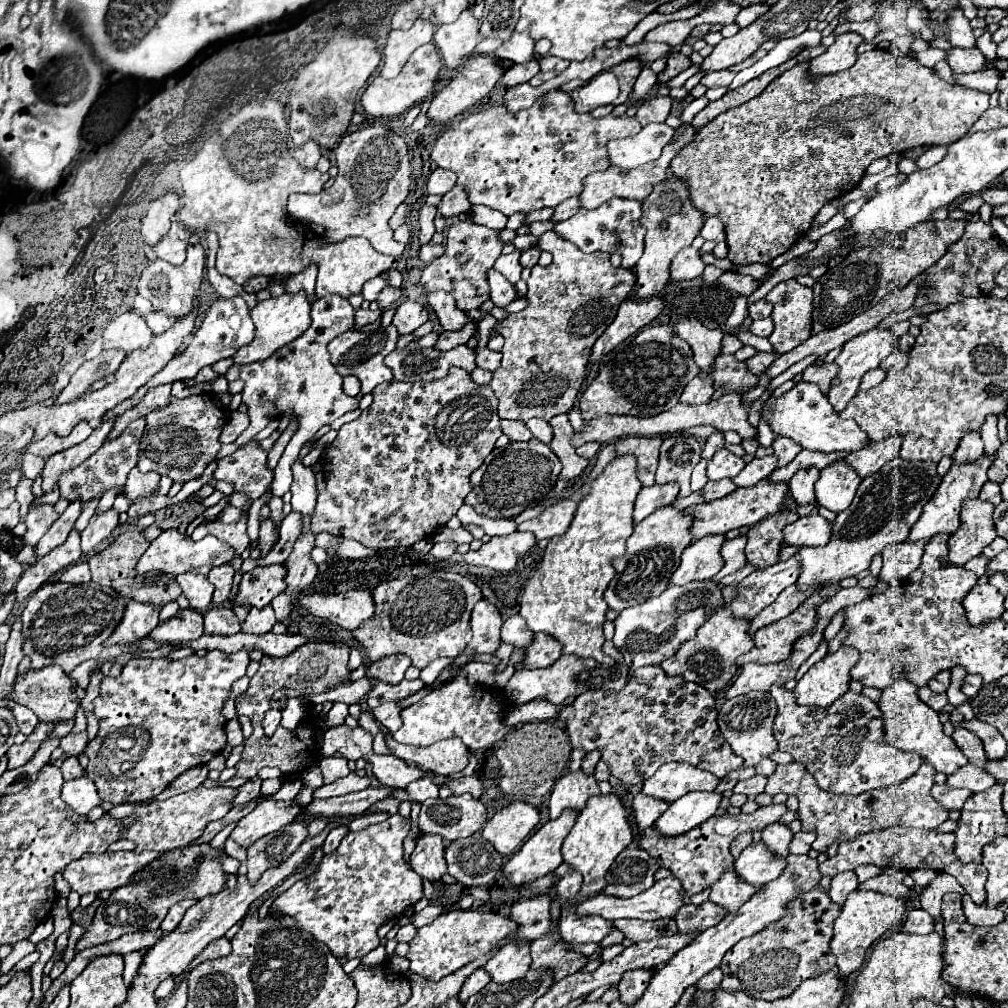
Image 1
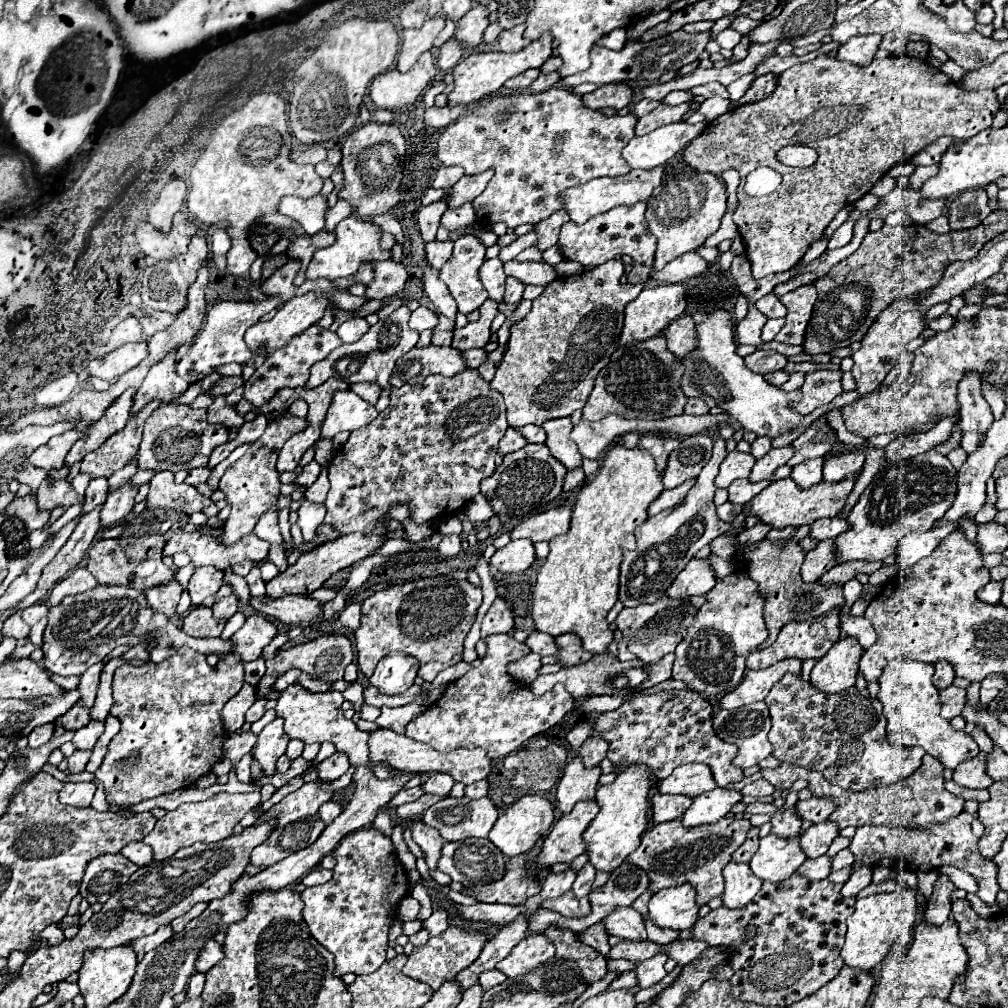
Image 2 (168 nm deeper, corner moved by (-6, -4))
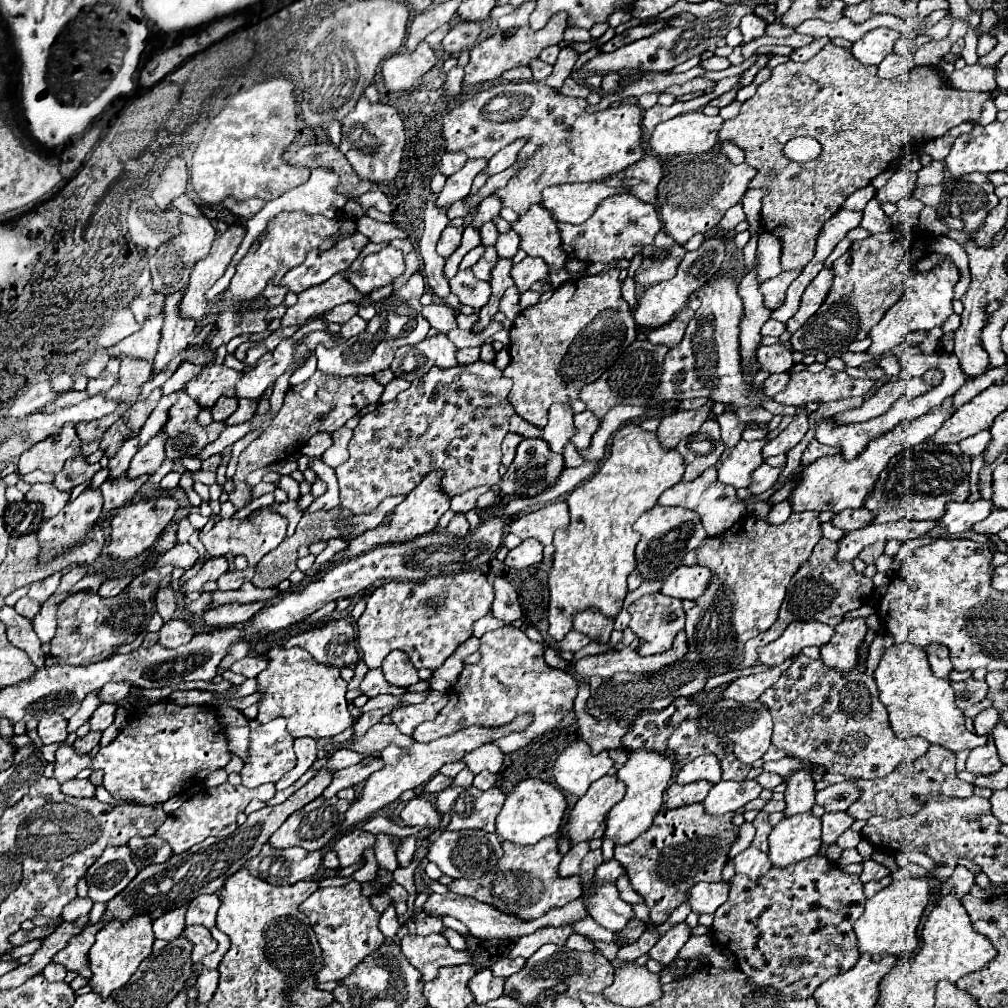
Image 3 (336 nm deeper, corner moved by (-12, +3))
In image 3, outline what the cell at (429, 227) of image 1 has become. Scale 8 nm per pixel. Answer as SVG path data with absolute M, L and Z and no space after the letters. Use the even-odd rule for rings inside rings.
M474 159L474 161L466 161L466 165L456 171L454 175L448 177L444 189L438 195L438 207L448 207L452 203L456 203L458 199L464 199L470 193L472 181L474 177L488 165L488 159Z

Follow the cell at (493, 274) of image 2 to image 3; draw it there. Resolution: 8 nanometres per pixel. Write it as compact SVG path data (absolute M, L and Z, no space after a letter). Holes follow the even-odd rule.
M486 247L486 251L484 251L484 255L478 259L478 263L472 265L474 277L478 277L478 279L482 279L482 281L488 281L488 279L490 279L490 271L492 271L492 267L496 265L496 261L498 261L496 249L494 249L494 247Z

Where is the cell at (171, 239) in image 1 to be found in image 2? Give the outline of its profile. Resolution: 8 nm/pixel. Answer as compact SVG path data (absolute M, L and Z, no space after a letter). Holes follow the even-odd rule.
M178 212L173 218L173 224L168 236L160 236L150 224L138 226L138 246L140 250L156 260L168 260L172 256L184 254L188 250L188 244L192 236L196 234L196 224L182 212Z

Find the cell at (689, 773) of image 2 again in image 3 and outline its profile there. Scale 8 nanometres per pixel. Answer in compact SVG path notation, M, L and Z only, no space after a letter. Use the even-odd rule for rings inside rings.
M700 755L696 759L692 759L690 763L686 763L680 773L676 775L676 783L692 783L692 781L712 781L718 783L720 781L720 763L718 757L714 755Z

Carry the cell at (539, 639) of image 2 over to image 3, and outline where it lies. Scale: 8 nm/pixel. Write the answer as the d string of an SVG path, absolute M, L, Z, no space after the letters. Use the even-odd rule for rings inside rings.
M570 631L562 641L558 641L556 645L558 645L558 649L564 649L564 651L572 651L572 653L576 653L578 649L582 649L582 647L586 647L586 643L590 643L590 637L588 637L588 641L586 641L586 635L584 633L578 633L578 631Z

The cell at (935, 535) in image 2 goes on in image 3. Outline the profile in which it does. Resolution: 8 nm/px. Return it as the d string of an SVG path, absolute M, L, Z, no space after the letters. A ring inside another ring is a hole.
M978 499L978 501L964 501L954 503L950 501L946 515L940 519L938 527L930 531L928 535L942 535L946 531L946 525L950 525L950 535L968 531L974 523L984 521L994 511L994 503L990 499Z

